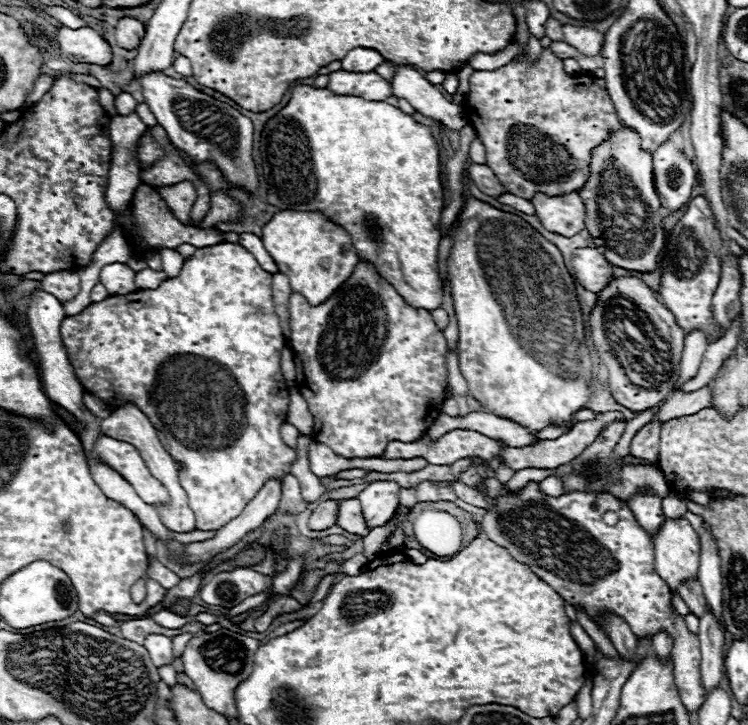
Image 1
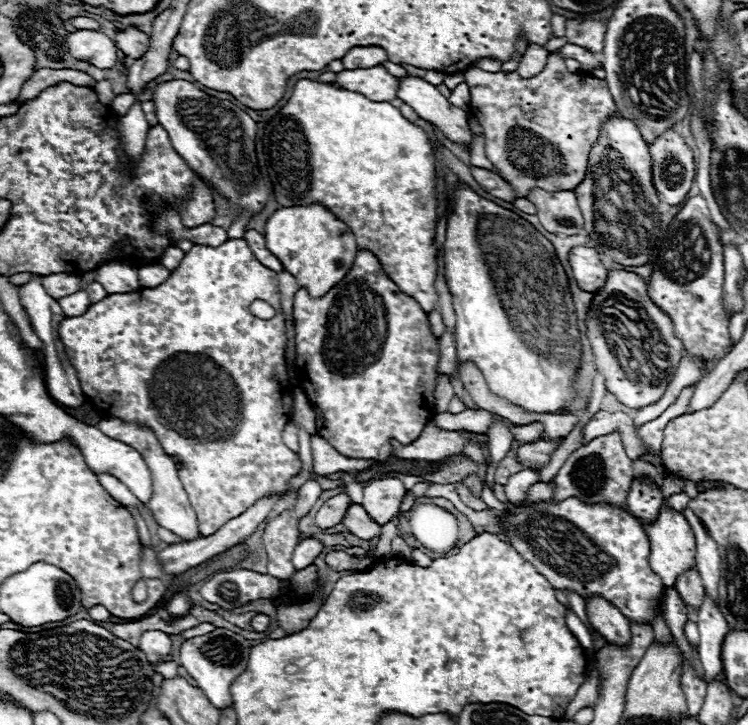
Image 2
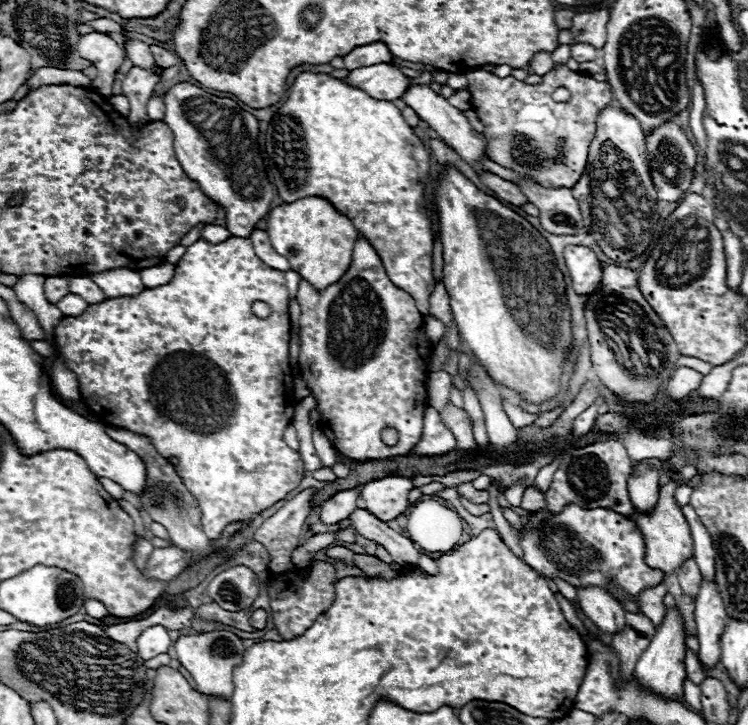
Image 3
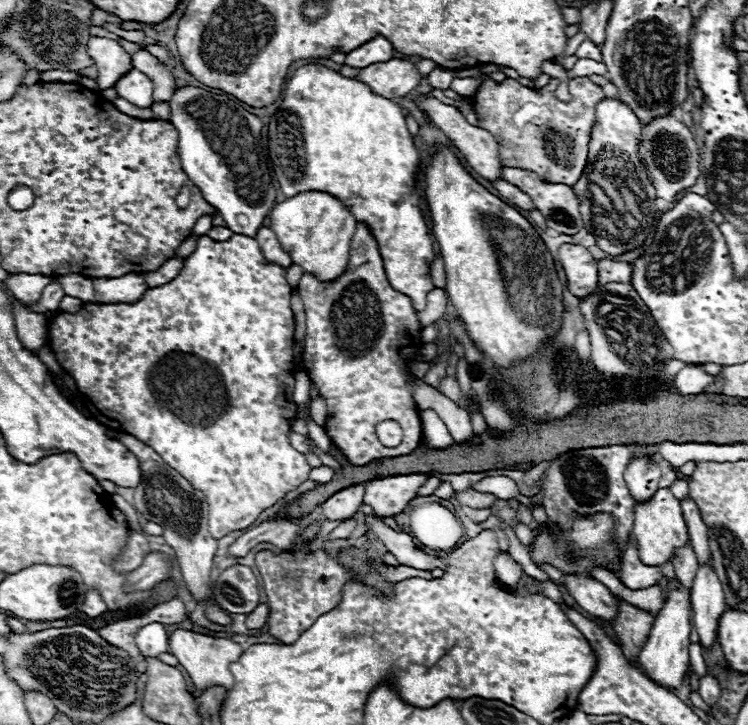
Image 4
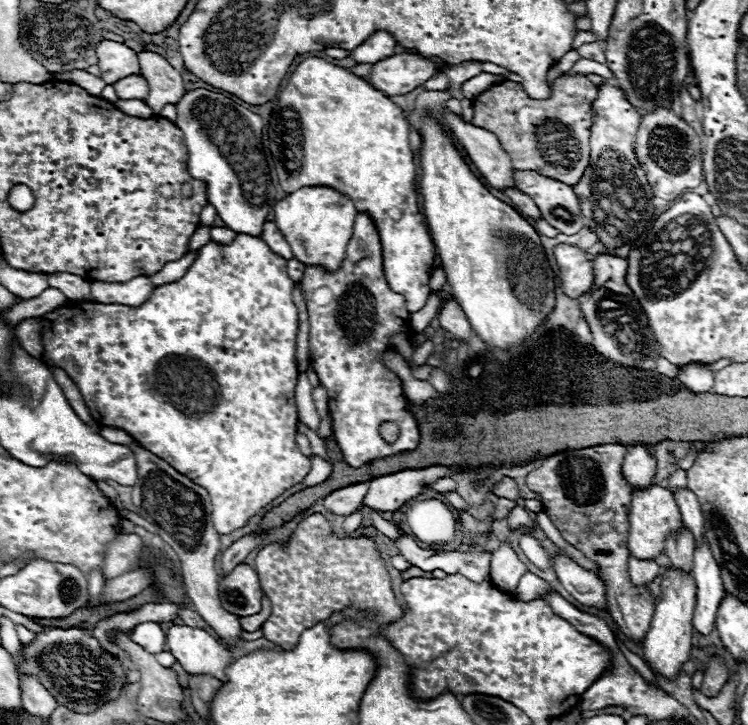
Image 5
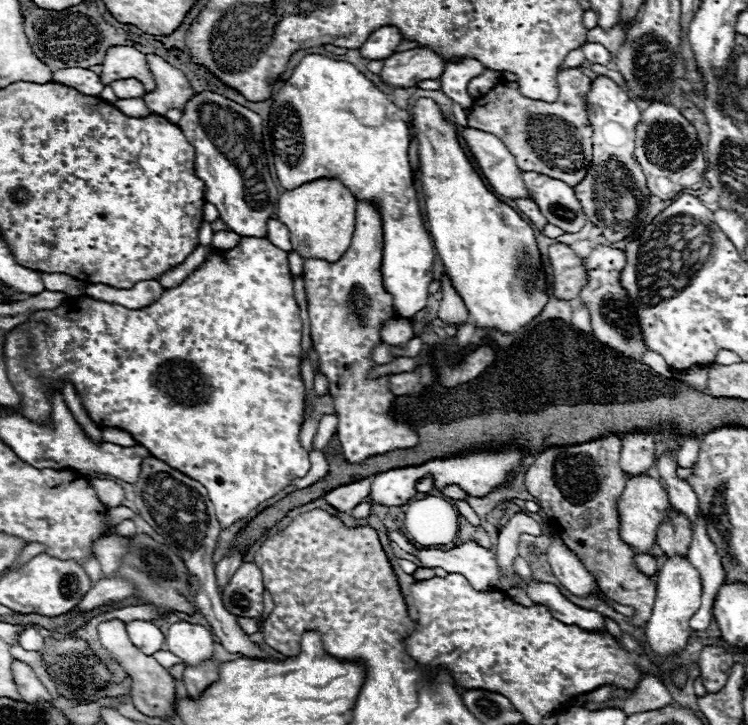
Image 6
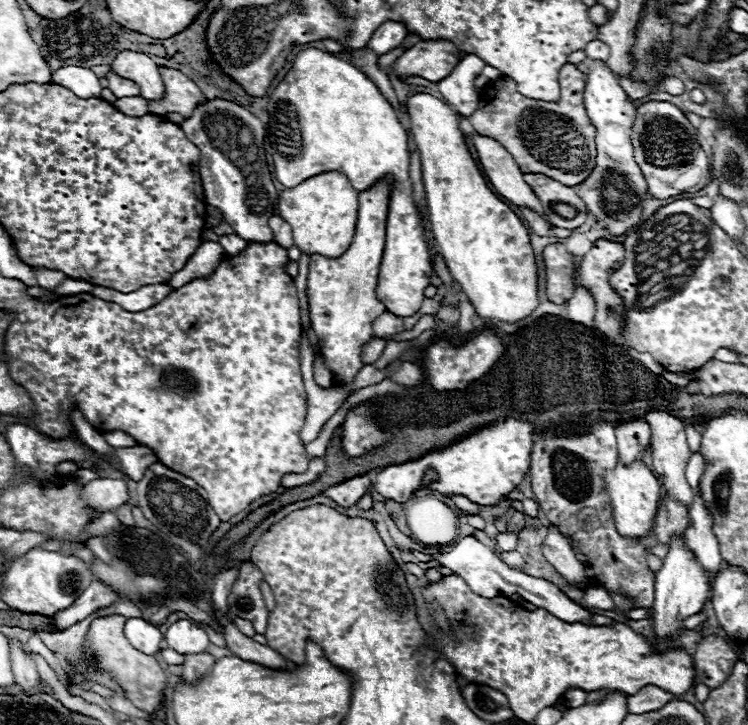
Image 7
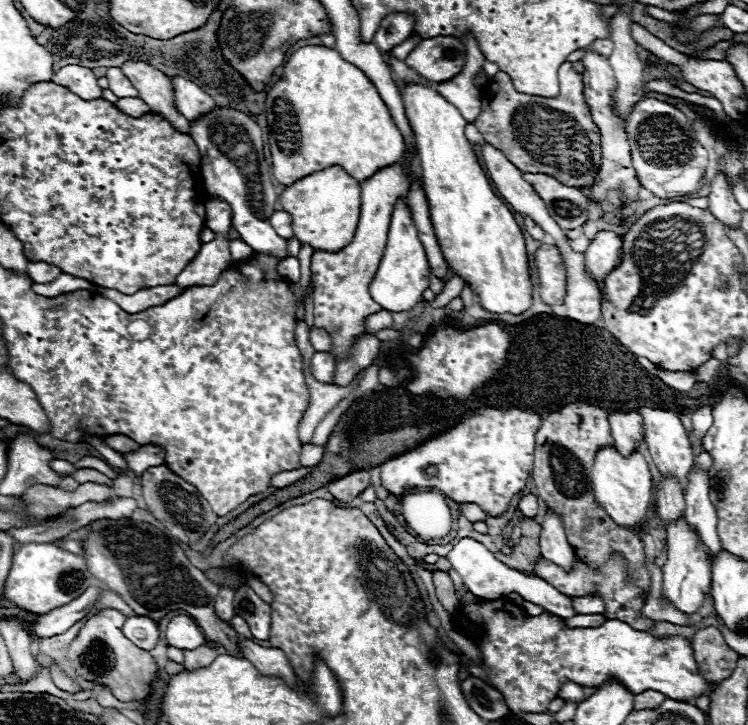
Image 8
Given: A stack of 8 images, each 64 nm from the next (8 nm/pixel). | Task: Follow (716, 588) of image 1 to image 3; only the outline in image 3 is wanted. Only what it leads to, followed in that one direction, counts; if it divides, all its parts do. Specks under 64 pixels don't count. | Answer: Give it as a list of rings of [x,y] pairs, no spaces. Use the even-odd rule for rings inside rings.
[[[684,506],[681,508],[682,513],[690,526],[692,532],[692,540],[694,540],[694,560],[702,572],[702,578],[706,580],[714,580],[716,574],[716,566],[714,566],[714,542],[708,534],[708,530],[702,526],[698,514],[694,512],[692,506]]]

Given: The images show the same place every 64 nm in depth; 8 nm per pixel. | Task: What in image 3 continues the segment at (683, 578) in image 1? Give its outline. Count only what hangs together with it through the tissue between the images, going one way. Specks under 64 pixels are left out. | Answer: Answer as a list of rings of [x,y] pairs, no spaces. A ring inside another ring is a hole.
[[[674,480],[660,486],[660,498],[658,498],[658,504],[656,504],[654,512],[636,516],[636,526],[642,532],[644,542],[646,542],[646,558],[644,560],[650,568],[662,570],[664,576],[674,574],[682,566],[682,562],[686,562],[694,554],[690,526],[688,526],[684,514],[680,512],[680,506],[674,502],[676,488],[678,488],[678,484]]]

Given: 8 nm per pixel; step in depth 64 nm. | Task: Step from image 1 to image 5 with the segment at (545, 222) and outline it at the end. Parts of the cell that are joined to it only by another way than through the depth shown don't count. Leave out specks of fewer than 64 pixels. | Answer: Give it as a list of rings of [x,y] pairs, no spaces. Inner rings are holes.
[[[514,170],[512,178],[516,188],[536,202],[542,212],[542,218],[548,220],[550,226],[554,226],[562,234],[576,234],[584,226],[580,204],[572,186],[552,178],[544,178],[534,170]],[[554,208],[564,208],[570,214],[570,222],[556,218],[552,214]]]

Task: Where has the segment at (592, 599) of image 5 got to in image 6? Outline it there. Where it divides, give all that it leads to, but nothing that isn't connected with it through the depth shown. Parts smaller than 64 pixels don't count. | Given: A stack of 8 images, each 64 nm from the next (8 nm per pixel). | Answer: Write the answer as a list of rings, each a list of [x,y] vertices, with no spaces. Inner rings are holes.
[[[552,540],[552,546],[548,548],[546,556],[548,556],[548,562],[550,562],[552,570],[554,570],[554,576],[574,596],[590,598],[590,596],[594,596],[598,592],[598,582],[594,582],[594,576],[558,540]]]

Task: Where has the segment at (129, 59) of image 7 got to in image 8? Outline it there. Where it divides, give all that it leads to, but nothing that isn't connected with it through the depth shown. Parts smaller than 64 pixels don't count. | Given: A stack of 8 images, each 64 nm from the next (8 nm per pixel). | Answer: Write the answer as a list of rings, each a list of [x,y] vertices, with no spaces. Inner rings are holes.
[[[126,60],[120,66],[122,74],[126,74],[126,78],[130,78],[130,82],[134,82],[136,90],[140,92],[140,98],[150,106],[152,112],[164,116],[164,120],[168,120],[176,130],[186,132],[188,134],[188,126],[190,122],[174,110],[174,92],[172,92],[172,82],[168,80],[166,74],[162,74],[160,70],[154,70],[152,64],[142,62],[142,60]]]

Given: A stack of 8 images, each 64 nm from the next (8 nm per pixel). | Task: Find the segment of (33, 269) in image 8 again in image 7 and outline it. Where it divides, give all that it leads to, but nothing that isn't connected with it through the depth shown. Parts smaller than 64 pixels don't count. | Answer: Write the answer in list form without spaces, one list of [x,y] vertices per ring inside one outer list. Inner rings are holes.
[[[34,268],[36,272],[36,278],[38,278],[38,284],[46,290],[56,290],[64,280],[66,280],[66,274],[58,272],[58,270],[46,270],[46,268]]]

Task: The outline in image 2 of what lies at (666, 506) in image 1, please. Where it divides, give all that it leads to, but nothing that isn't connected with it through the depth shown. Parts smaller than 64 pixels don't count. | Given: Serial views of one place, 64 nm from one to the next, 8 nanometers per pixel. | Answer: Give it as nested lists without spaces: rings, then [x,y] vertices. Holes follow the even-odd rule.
[[[678,492],[678,494],[672,494],[668,500],[666,500],[666,506],[670,510],[676,510],[676,512],[682,512],[686,508],[686,504],[690,502],[690,498],[684,494],[684,492]]]

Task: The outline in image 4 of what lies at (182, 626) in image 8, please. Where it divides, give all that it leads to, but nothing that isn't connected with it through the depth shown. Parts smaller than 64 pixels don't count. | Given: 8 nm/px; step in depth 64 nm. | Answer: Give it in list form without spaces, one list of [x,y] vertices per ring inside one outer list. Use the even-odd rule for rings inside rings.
[[[176,630],[170,636],[170,652],[178,658],[178,662],[186,668],[186,672],[192,678],[194,684],[194,694],[202,694],[202,690],[210,686],[222,686],[226,690],[234,688],[234,678],[230,674],[230,664],[238,662],[242,656],[240,644],[236,644],[230,636],[208,636],[208,634],[198,634],[198,632],[186,632],[186,630]]]

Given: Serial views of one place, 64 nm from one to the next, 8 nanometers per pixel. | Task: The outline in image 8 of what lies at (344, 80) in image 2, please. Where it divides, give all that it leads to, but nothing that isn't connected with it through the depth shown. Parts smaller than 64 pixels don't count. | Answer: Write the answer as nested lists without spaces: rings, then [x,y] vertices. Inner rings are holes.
[[[438,36],[422,40],[404,64],[430,82],[446,82],[454,78],[466,60],[466,46],[454,36]]]

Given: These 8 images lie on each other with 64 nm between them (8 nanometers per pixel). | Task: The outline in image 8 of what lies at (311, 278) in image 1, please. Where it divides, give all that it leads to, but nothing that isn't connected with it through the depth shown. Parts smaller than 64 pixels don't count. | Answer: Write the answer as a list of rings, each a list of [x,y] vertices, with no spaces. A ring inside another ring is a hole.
[[[340,166],[324,168],[314,172],[280,194],[282,210],[292,216],[294,238],[304,246],[314,246],[314,250],[342,250],[346,248],[356,232],[360,218],[360,184],[350,178]]]

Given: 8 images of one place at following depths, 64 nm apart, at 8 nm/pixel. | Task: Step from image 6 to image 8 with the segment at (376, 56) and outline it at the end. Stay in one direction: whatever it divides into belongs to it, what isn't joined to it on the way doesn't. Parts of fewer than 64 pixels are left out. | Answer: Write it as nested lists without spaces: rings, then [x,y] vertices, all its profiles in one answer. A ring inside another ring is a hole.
[[[390,14],[382,20],[380,28],[376,30],[372,44],[378,46],[378,50],[388,52],[394,46],[402,44],[412,34],[414,18],[410,14]]]

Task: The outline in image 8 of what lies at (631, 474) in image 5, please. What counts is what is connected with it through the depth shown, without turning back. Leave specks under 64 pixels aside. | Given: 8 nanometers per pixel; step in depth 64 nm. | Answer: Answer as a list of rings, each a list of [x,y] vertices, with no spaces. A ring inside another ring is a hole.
[[[616,410],[608,416],[610,430],[620,454],[634,454],[638,444],[644,440],[644,424],[638,412]]]

